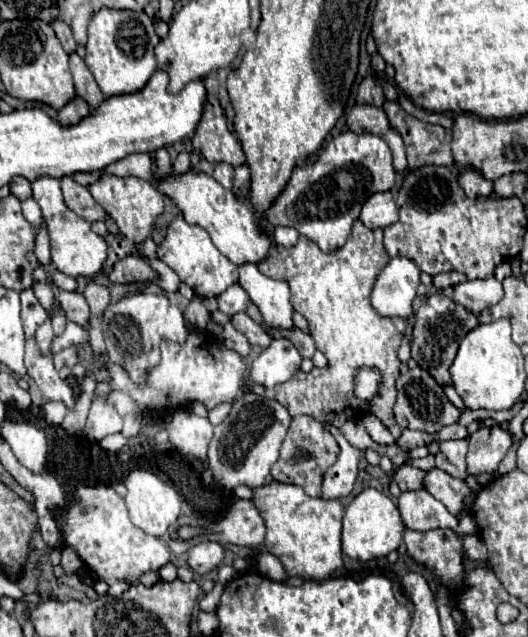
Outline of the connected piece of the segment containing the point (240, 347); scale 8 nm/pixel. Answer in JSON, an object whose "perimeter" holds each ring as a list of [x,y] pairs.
{"perimeter":[[[230,322],[224,326],[224,334],[222,334],[222,344],[226,346],[226,348],[232,348],[232,350],[236,350],[238,354],[242,354],[244,358],[248,356],[248,352],[250,352],[250,344],[248,344],[248,340],[246,340],[246,336],[242,334],[242,332],[238,332]]]}

